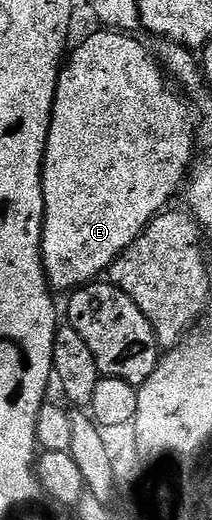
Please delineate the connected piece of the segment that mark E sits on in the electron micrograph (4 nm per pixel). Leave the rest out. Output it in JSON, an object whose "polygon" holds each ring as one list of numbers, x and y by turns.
{"polygon":[[101,30,94,32,78,49,69,53,58,74,58,89,54,99,54,109,48,130,46,156,42,160,42,193,44,194,44,226,42,227,42,265,46,271,46,280,51,289,69,294,105,273,114,265,140,234,156,217,167,211,170,199,179,195,180,189,187,183,188,169,196,160,196,128,190,125,190,108,183,93,168,79,157,55,154,56,137,40,137,35,117,30]]}

